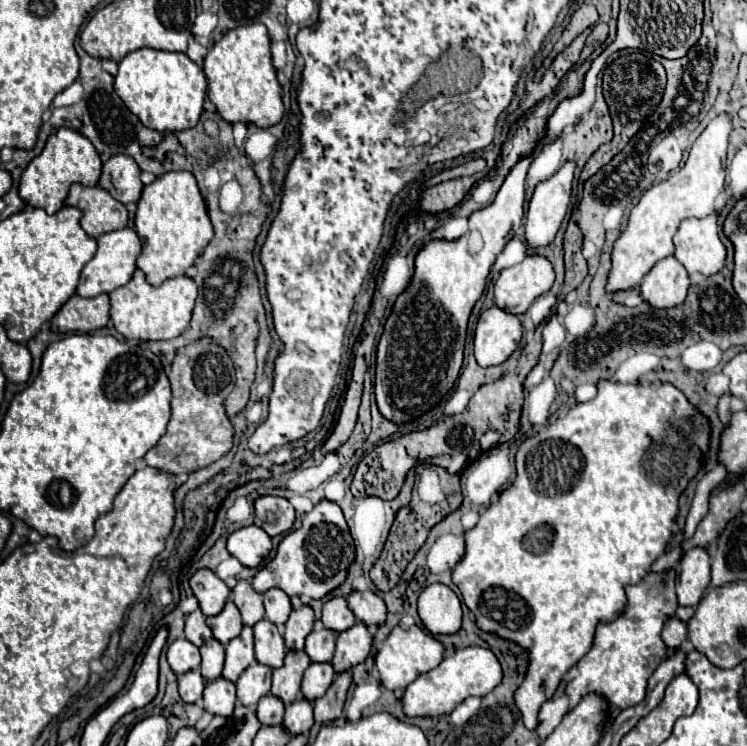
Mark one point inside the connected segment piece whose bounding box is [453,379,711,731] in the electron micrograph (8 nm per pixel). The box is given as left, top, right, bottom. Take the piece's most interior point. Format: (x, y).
(567, 537)

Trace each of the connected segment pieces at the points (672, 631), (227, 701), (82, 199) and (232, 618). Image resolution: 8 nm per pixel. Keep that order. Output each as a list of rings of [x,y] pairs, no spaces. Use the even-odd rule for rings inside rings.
[[[673,617],[665,623],[661,637],[663,637],[663,643],[667,645],[667,649],[677,649],[687,639],[687,625],[683,621],[679,621],[677,617]]]
[[[223,677],[213,683],[207,683],[203,691],[203,705],[205,711],[213,715],[231,717],[235,705],[235,685],[231,681],[225,681]]]
[[[73,183],[65,203],[83,211],[81,227],[93,239],[103,233],[127,227],[129,215],[125,205],[113,199],[101,187],[85,187],[81,183]]]
[[[229,601],[219,615],[207,617],[207,625],[213,631],[213,637],[223,645],[227,645],[231,639],[239,637],[239,633],[243,629],[241,615],[237,613],[237,607],[233,605],[233,601]]]

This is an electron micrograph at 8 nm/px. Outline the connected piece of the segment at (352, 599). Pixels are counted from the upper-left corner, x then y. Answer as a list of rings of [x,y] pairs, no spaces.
[[[353,591],[347,597],[347,605],[357,617],[357,621],[365,623],[367,627],[377,627],[385,623],[385,615],[387,615],[385,603],[373,591],[365,591],[365,593]]]

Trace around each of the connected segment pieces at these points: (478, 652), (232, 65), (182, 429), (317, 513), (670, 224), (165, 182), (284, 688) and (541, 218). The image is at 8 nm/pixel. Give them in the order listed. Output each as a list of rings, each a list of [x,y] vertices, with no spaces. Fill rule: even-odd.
[[[477,645],[465,647],[465,649],[459,649],[453,655],[445,657],[439,667],[417,677],[405,689],[403,707],[405,707],[405,713],[409,717],[445,715],[445,713],[451,713],[467,697],[485,697],[501,683],[501,679],[503,679],[503,669],[501,669],[501,663],[497,661],[497,657],[491,649],[477,647]]]
[[[241,25],[225,33],[205,57],[203,71],[209,81],[209,99],[215,103],[225,121],[245,121],[255,123],[257,127],[271,127],[281,121],[285,107],[281,101],[281,85],[277,81],[277,69],[273,67],[265,25]]]
[[[201,337],[181,347],[175,353],[169,371],[169,381],[173,387],[171,421],[167,425],[167,433],[143,457],[143,461],[161,471],[181,475],[193,473],[221,459],[233,445],[233,425],[225,413],[225,399],[237,381],[237,377],[233,377],[233,361],[229,353],[211,337]]]
[[[321,501],[313,507],[311,513],[303,517],[301,529],[291,531],[283,537],[275,559],[269,561],[265,569],[257,571],[257,575],[251,579],[251,587],[261,595],[277,587],[289,597],[323,599],[345,581],[353,561],[355,545],[341,507],[331,501]]]
[[[727,113],[717,115],[693,143],[685,165],[677,173],[673,173],[667,181],[661,181],[653,185],[649,191],[645,191],[641,201],[631,209],[629,225],[615,241],[607,291],[635,287],[657,261],[673,255],[675,251],[673,235],[677,233],[679,223],[683,219],[707,217],[715,211],[715,199],[723,191],[725,183],[729,133],[731,133],[731,117]]]
[[[169,171],[157,177],[151,185],[145,185],[137,203],[135,231],[145,243],[137,259],[137,267],[147,275],[151,285],[161,285],[167,279],[185,275],[213,237],[213,225],[193,173]]]
[[[305,651],[287,653],[283,667],[281,669],[273,669],[271,695],[279,697],[285,705],[289,705],[295,699],[299,699],[301,679],[303,679],[303,673],[305,673],[305,669],[309,665],[311,665],[311,661],[309,661]]]
[[[567,161],[553,177],[541,181],[535,187],[533,199],[529,203],[529,211],[527,211],[527,223],[525,223],[525,241],[531,249],[539,249],[539,247],[547,247],[549,243],[553,243],[565,215],[569,209],[569,201],[571,201],[571,183],[573,183],[573,171],[575,171],[575,163]]]

